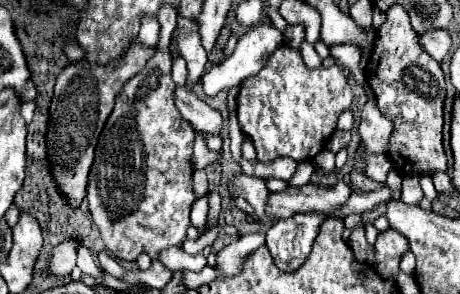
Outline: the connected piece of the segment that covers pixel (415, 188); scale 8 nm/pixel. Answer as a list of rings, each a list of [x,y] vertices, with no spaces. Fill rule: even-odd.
[[[405,176],[403,178],[403,190],[401,200],[407,204],[419,204],[423,200],[423,190],[419,186],[419,176]]]

